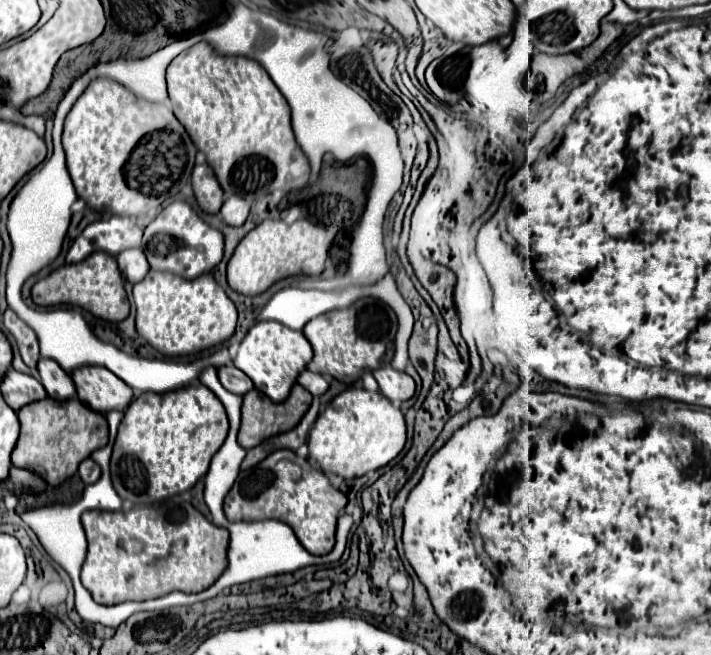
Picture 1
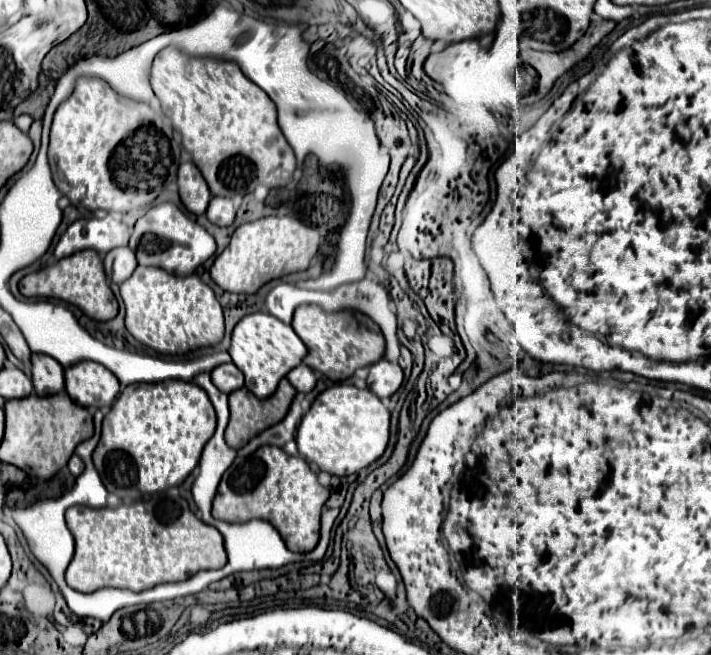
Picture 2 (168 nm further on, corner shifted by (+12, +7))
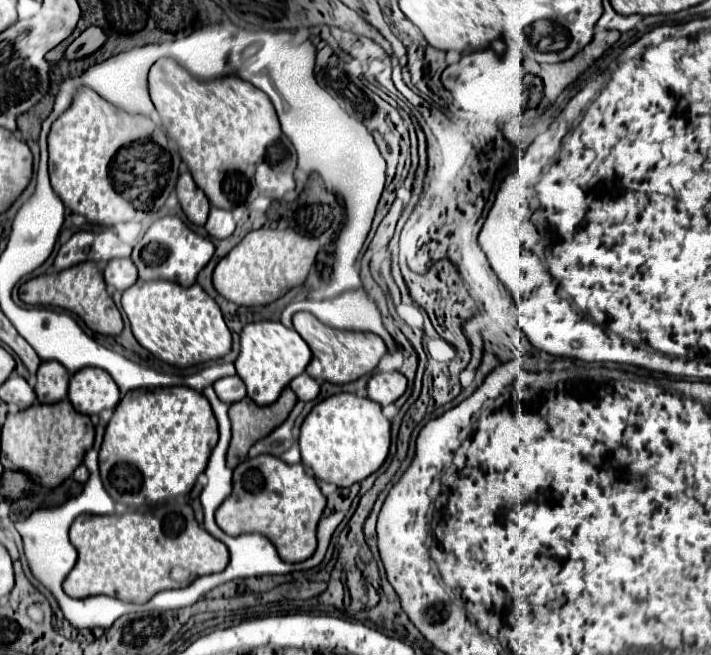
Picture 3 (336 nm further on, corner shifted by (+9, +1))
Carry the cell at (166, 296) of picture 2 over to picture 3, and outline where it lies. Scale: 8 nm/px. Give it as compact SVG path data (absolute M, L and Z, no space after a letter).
M137 281L123 293L123 311L129 317L135 339L157 359L193 367L205 361L221 359L231 351L231 331L223 321L219 305L201 289L201 285L181 287L171 281Z

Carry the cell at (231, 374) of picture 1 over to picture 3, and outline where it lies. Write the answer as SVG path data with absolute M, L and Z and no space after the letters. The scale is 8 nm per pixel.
M233 375L233 377L223 377L223 379L215 381L213 389L215 389L217 397L219 397L223 403L227 403L227 405L237 403L237 401L241 401L241 399L245 397L245 385L243 385L243 381L241 381L237 375Z

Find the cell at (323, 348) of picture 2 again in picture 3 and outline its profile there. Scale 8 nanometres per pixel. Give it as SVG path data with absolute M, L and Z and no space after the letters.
M305 311L293 315L293 327L313 351L313 359L307 365L305 373L315 377L317 381L329 381L329 383L335 383L335 385L357 381L359 377L371 373L377 367L379 359L387 351L385 343L373 333L339 331L339 329L323 325L317 317L313 317L311 313L305 313Z

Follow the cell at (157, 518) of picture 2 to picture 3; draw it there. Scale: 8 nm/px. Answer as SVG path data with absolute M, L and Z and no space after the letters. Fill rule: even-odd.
M173 499L149 509L127 511L125 515L79 515L69 529L69 537L73 547L79 551L79 559L73 571L63 581L63 591L75 599L85 599L91 595L111 595L125 603L147 603L159 591L187 587L195 577L219 573L229 563L227 547L199 527L193 509L187 503L179 503ZM173 567L181 567L181 573L177 573L175 579L171 577Z

